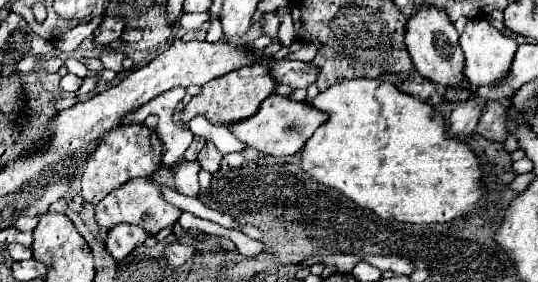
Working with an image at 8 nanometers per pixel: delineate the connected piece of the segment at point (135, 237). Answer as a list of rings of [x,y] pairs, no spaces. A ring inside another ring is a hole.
[[[116,225],[114,229],[108,231],[106,239],[106,249],[114,257],[116,263],[120,263],[124,257],[130,255],[130,251],[138,245],[142,245],[148,238],[155,238],[158,241],[166,238],[172,231],[172,226],[167,227],[155,236],[149,235],[144,229],[136,225]]]

